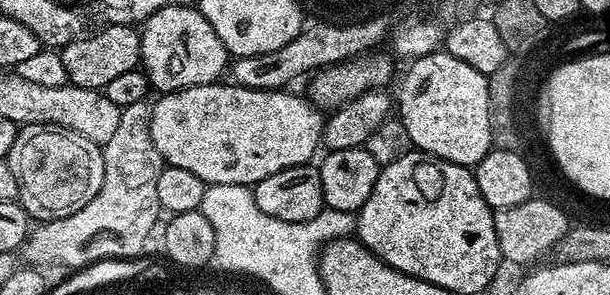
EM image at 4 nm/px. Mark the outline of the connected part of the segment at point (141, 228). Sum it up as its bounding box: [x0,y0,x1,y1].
[18,101,166,268]

